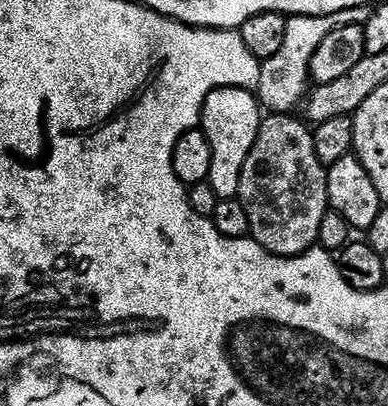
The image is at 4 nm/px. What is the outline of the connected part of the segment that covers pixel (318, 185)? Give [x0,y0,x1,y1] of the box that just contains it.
[238,113,330,255]

